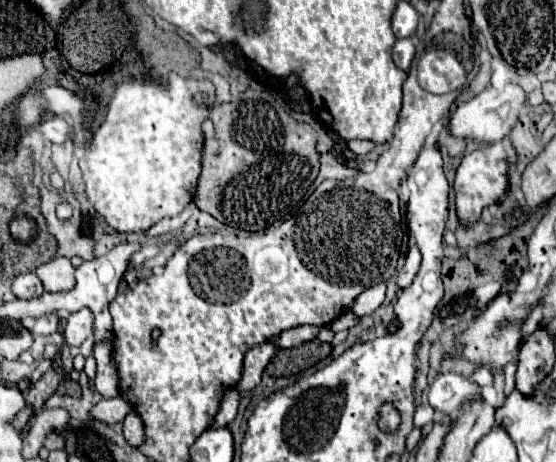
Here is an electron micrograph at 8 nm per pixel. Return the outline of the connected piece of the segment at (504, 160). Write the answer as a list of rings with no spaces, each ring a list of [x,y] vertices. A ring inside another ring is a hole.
[[[503,138],[495,144],[485,144],[473,152],[467,152],[457,168],[453,190],[455,190],[455,210],[457,220],[463,228],[471,228],[481,220],[481,212],[495,204],[509,186],[509,166],[517,164],[517,152],[511,138]]]

